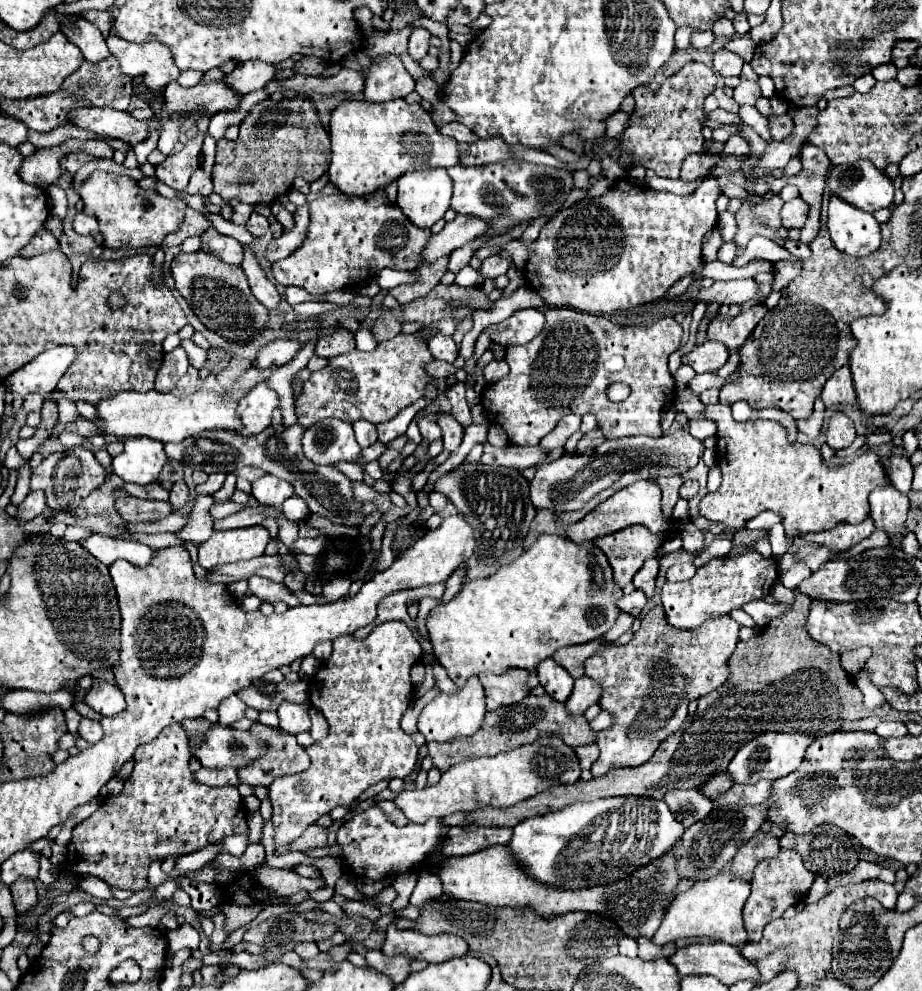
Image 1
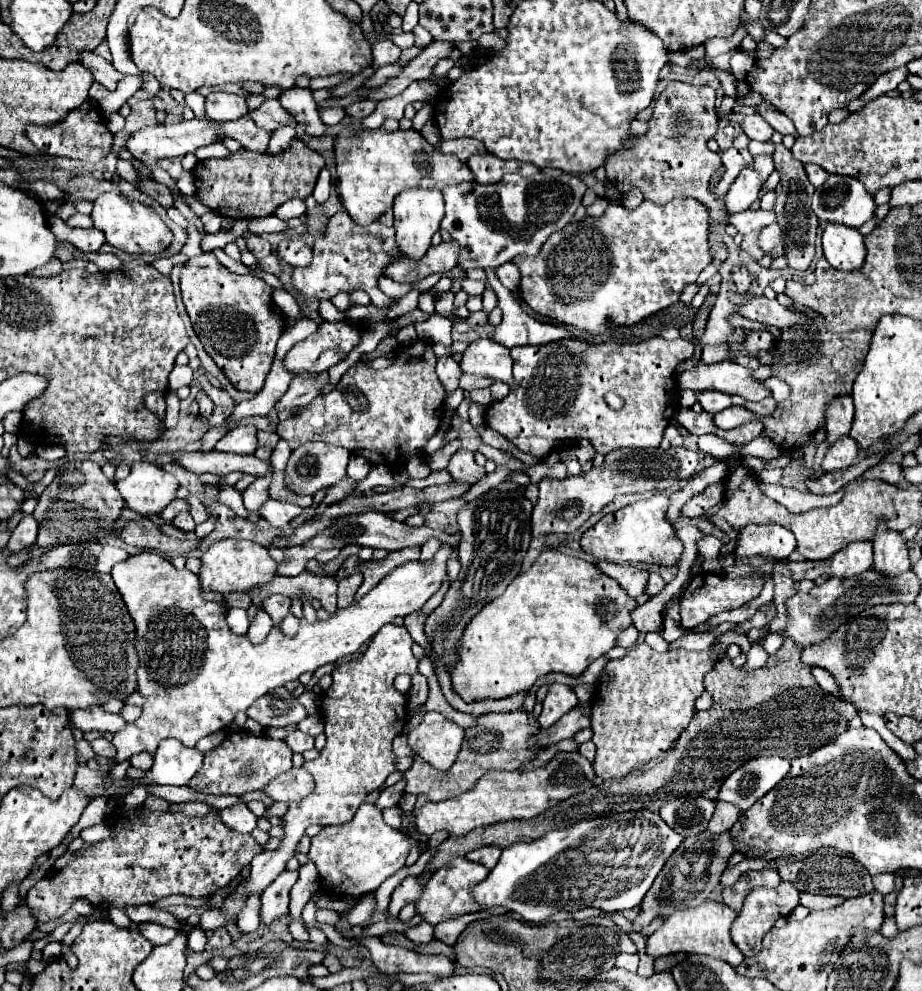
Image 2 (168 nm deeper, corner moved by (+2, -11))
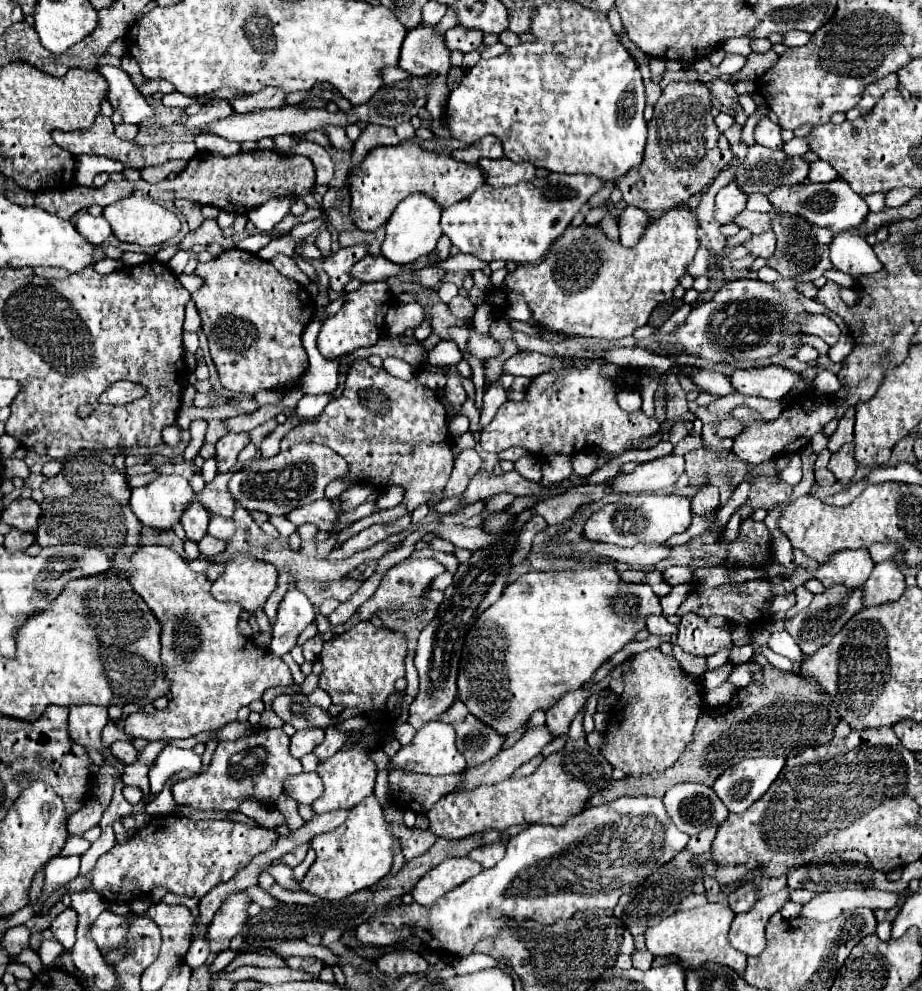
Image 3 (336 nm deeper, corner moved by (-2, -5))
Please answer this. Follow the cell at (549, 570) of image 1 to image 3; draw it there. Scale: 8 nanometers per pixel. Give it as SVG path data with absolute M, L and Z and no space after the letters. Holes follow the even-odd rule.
M609 563L567 571L529 571L513 581L501 599L483 611L481 623L467 633L457 687L467 709L501 735L527 723L535 709L549 709L563 693L581 689L593 673L645 627L645 617L661 613L659 597L645 583L625 583Z

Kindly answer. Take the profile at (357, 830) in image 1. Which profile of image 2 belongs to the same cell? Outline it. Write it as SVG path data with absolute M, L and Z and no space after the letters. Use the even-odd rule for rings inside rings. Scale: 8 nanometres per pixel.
M361 803L361 807L357 809L355 817L349 823L343 825L333 825L333 827L323 827L315 837L311 837L311 861L315 863L317 871L319 871L319 885L325 893L339 893L339 895L347 895L347 897L361 897L365 893L371 893L375 889L379 889L379 885L391 877L393 873L397 873L403 865L405 859L409 855L411 845L415 845L415 839L389 827L383 817L381 817L381 809L377 805L371 803Z

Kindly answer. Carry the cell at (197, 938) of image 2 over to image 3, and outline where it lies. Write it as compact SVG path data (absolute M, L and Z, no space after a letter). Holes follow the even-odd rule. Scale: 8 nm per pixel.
M205 933L195 935L193 941L191 941L191 947L189 947L189 953L187 953L187 957L185 957L185 963L187 963L191 969L195 969L195 967L203 965L203 963L207 961L207 957L209 957L209 951L205 949Z

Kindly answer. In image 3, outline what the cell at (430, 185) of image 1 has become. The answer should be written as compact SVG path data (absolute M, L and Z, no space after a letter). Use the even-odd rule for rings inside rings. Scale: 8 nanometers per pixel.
M411 193L409 197L405 197L405 201L401 201L395 207L391 219L387 221L387 237L381 245L381 255L399 265L413 263L415 259L427 255L429 251L435 249L437 239L441 237L439 217L441 217L441 207L437 205L437 201L425 197L423 193Z

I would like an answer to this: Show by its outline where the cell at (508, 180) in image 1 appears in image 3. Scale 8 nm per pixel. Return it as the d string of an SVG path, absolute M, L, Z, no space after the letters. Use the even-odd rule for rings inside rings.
M549 173L545 179L521 181L509 187L493 187L483 183L465 201L457 201L441 215L441 229L465 255L475 255L481 261L515 261L531 263L545 255L555 237L559 237L581 205L603 187L603 181L593 175Z

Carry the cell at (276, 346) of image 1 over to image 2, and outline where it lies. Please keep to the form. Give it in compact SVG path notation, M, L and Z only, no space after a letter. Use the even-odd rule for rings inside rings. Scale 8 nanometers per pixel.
M323 321L305 341L299 341L285 357L285 367L293 373L327 371L343 361L361 343L361 327L349 321Z

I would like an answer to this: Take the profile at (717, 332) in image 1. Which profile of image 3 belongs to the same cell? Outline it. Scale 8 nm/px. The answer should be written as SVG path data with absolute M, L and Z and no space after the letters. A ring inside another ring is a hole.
M801 345L799 349L797 349L797 353L795 353L795 357L799 359L799 361L803 361L803 363L809 363L809 361L813 361L813 359L817 359L817 349L815 347L811 347L811 345Z

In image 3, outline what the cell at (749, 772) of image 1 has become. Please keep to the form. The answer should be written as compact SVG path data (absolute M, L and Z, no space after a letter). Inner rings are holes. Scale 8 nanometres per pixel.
M783 757L745 759L729 767L713 785L717 797L731 813L743 813L777 779L785 765Z

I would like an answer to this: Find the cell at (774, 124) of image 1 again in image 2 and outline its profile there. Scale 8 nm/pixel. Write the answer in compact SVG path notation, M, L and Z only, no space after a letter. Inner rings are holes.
M783 143L777 145L775 155L773 155L773 161L775 161L775 169L781 171L781 181L779 181L779 185L775 187L777 199L775 199L773 211L775 211L775 215L777 215L779 227L783 227L785 259L787 259L787 265L789 265L791 269L805 271L805 269L809 269L809 265L811 265L811 261L813 261L813 255L815 255L817 217L813 215L813 209L811 209L811 197L813 197L813 193L815 193L815 187L809 183L803 165L801 165L797 159L793 159L791 151L789 151Z

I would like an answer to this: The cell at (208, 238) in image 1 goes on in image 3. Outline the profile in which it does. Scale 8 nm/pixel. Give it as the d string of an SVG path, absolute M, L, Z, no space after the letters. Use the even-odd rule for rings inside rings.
M277 255L277 257L273 257L271 259L271 265L275 265L277 267L277 271L281 271L283 275L287 275L289 279L295 279L299 285L309 285L311 281L309 281L309 277L297 267L297 263L295 263L295 259L293 257L287 257L287 255Z

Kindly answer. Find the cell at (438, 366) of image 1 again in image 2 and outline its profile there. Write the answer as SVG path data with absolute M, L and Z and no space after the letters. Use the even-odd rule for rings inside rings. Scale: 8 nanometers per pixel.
M463 375L459 387L465 391L473 391L473 389L481 389L481 387L491 387L495 383L495 379L491 377L475 377L475 375Z

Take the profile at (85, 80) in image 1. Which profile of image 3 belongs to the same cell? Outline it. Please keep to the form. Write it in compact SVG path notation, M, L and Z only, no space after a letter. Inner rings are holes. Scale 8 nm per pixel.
M129 123L115 125L115 135L121 137L121 139L127 139L127 141L133 141L135 135L137 135L137 131L139 131L137 125L129 125Z

